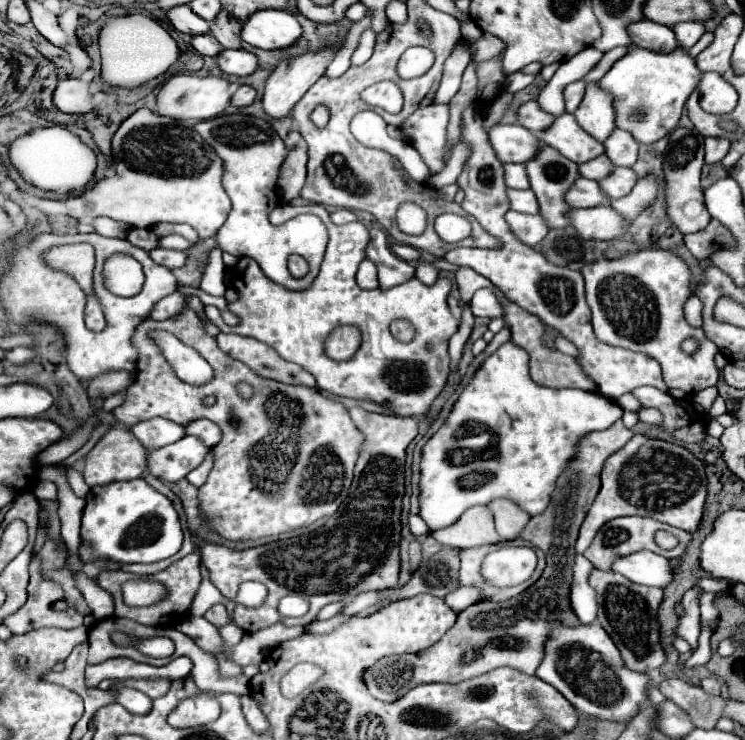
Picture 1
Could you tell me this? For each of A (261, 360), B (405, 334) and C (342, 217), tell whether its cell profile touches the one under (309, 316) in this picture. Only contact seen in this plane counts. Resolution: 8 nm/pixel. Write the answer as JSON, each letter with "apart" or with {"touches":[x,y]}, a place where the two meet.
{"A":{"touches":[276,351]},"B":{"touches":[397,338]},"C":{"touches":[338,224]}}

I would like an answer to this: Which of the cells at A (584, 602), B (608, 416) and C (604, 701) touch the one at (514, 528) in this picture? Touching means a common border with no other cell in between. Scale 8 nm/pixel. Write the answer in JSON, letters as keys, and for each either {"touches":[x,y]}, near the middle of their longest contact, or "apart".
{"A":{"touches":[568,592]},"B":{"touches":[557,477]},"C":{"touches":[546,640]}}

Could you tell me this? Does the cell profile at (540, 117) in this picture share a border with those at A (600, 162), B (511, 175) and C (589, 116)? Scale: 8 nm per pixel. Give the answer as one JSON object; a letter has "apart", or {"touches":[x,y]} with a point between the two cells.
{"A":"apart","B":"apart","C":"apart"}

